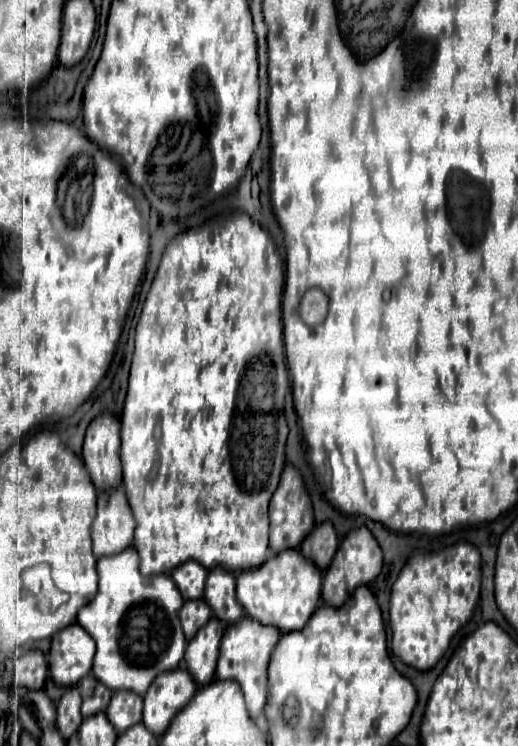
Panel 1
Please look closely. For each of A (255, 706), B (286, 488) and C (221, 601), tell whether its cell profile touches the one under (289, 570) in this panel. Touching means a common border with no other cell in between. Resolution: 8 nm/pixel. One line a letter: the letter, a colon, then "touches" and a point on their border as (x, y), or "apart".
A: touches (263, 623)
B: touches (286, 550)
C: touches (236, 596)

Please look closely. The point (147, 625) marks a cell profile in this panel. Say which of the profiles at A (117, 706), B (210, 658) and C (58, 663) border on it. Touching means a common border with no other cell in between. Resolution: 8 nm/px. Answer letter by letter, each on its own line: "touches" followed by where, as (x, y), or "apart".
A: touches (128, 690)
B: touches (184, 651)
C: touches (93, 642)

